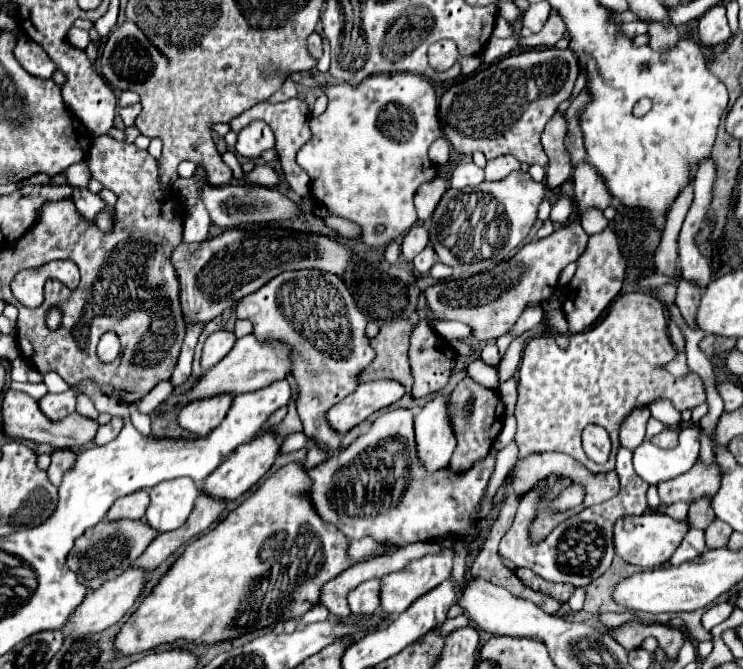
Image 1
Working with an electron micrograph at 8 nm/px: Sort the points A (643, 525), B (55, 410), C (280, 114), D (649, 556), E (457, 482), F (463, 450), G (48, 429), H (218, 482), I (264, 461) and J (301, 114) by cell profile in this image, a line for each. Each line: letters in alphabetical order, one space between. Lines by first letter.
A D
B
C J
E
F
G
H I

